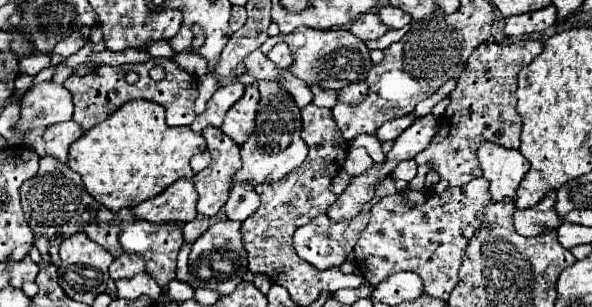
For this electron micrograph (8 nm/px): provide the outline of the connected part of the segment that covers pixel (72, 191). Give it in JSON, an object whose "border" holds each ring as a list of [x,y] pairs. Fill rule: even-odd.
{"border":[[[53,157],[39,159],[39,171],[31,179],[21,185],[21,205],[25,211],[25,219],[35,235],[35,247],[39,249],[43,263],[57,265],[59,259],[59,245],[69,235],[81,233],[87,223],[95,219],[99,203],[85,191],[81,177],[69,169],[65,163],[57,163]]]}

